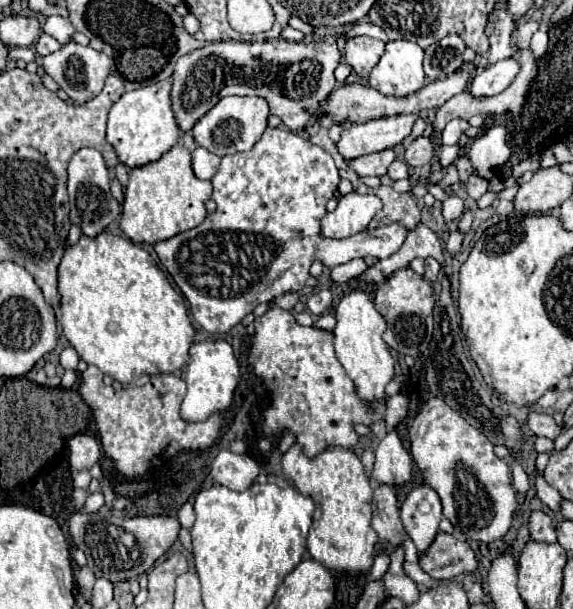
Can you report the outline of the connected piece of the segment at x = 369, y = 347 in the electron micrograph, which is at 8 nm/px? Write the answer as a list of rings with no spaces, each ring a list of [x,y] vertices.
[[[355,288],[349,294],[345,294],[335,308],[335,318],[337,318],[337,326],[333,330],[335,354],[343,364],[347,376],[355,382],[357,394],[361,396],[361,400],[367,400],[367,402],[385,398],[385,386],[393,380],[395,362],[391,358],[389,346],[381,338],[387,324],[385,324],[385,318],[375,308],[371,292],[365,288]]]

